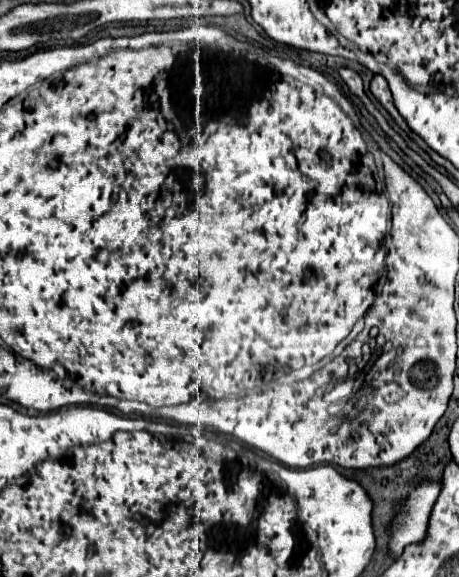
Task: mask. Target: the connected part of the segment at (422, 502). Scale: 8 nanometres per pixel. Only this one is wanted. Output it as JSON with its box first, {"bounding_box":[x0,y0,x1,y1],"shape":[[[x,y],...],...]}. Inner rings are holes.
{"bounding_box":[390,483,440,557],"shape":[[[420,483],[406,499],[402,515],[394,519],[392,525],[392,539],[390,539],[390,551],[394,557],[402,553],[402,549],[410,543],[420,543],[426,537],[430,511],[438,499],[440,483]]]}

